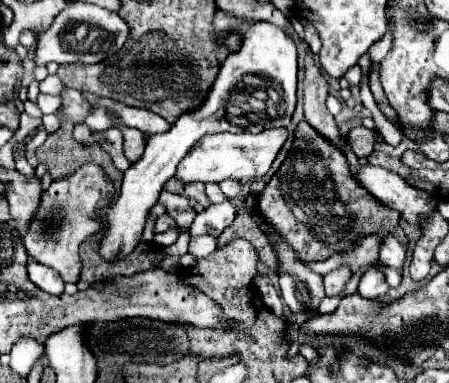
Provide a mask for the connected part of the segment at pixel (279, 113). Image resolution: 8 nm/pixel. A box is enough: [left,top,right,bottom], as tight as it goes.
[100,22,296,260]

